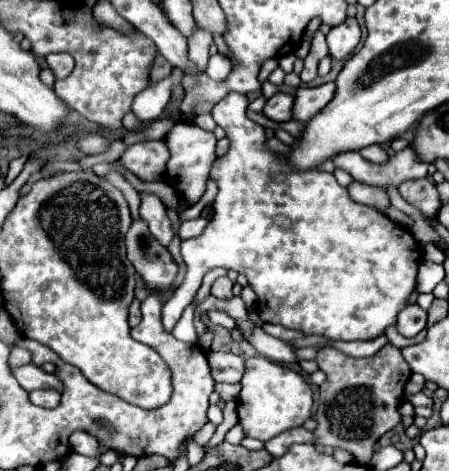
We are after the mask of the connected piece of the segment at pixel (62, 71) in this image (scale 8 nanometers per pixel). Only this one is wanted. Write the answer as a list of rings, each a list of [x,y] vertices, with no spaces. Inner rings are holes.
[[[51,53],[51,55],[47,55],[47,63],[49,63],[49,69],[53,71],[55,79],[67,77],[73,71],[73,57],[67,53]]]

